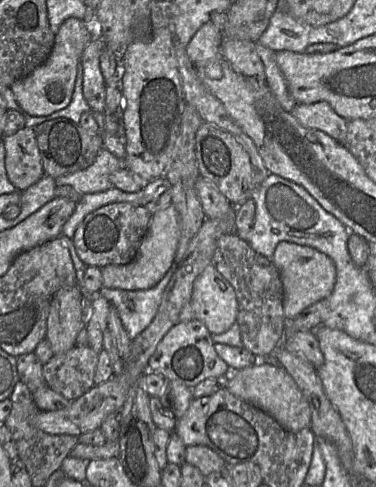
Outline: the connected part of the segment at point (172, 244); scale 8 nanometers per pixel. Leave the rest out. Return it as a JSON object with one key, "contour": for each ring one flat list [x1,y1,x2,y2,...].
{"contour":[[170,204,152,214,145,237,133,261,124,265,107,265,101,268,103,287,123,290,145,290,154,287,173,265,180,239,179,214]]}

